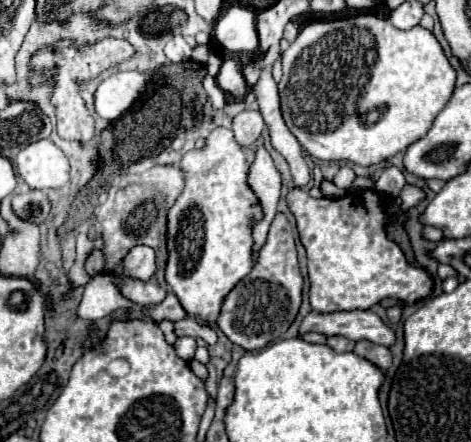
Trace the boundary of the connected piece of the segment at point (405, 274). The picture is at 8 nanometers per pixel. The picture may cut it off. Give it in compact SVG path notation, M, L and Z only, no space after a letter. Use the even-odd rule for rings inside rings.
M293 188L287 194L287 204L307 250L313 310L321 314L369 310L383 298L415 304L431 294L433 280L429 272L409 266L401 248L389 240L387 224L391 214L383 208L377 190L351 190L341 198L311 198L307 192Z

